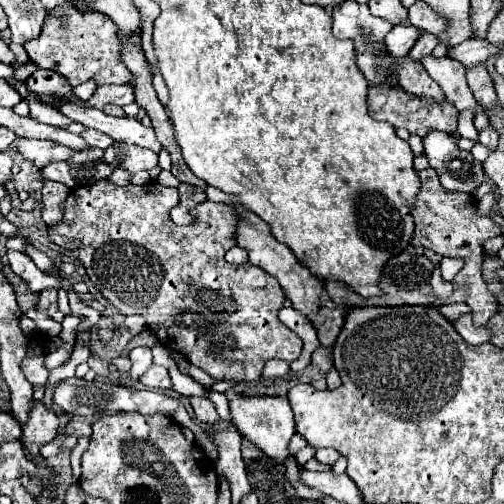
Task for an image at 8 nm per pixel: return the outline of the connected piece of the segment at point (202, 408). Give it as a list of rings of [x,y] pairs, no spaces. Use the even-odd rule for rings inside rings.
[[[189,397],[189,403],[191,403],[191,407],[193,407],[193,411],[201,423],[213,425],[219,421],[215,405],[207,397]]]

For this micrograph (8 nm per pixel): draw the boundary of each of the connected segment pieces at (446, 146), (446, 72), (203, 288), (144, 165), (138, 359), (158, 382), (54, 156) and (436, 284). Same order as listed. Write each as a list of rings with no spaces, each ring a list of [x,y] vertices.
[[[431,129],[423,137],[423,147],[429,165],[437,171],[445,189],[471,193],[483,183],[481,163],[475,161],[469,151],[461,151],[457,147],[455,135]]]
[[[429,55],[421,63],[427,69],[427,73],[433,77],[433,81],[439,83],[439,87],[443,89],[447,99],[457,107],[457,111],[473,109],[477,105],[465,79],[465,67],[459,65],[455,59],[449,57],[435,59]]]
[[[101,181],[73,189],[61,205],[63,219],[49,227],[47,233],[55,245],[71,251],[85,265],[91,283],[119,313],[143,315],[163,347],[181,353],[211,377],[253,381],[261,377],[261,369],[269,359],[297,359],[303,341],[277,317],[277,311],[285,301],[277,279],[253,263],[231,265],[225,261],[227,249],[235,247],[233,229],[237,217],[233,211],[225,203],[203,201],[191,209],[191,215],[197,221],[179,227],[169,217],[169,211],[175,205],[179,205],[179,193],[173,187],[163,187],[153,181],[119,187],[111,181]]]
[[[113,143],[105,149],[105,163],[125,169],[129,173],[149,171],[157,167],[157,153],[143,149],[139,145],[127,145],[127,143]]]
[[[135,347],[131,353],[129,353],[131,361],[133,361],[133,367],[129,371],[129,377],[131,381],[139,381],[139,377],[151,367],[153,363],[153,355],[151,355],[151,349],[149,347]]]
[[[153,365],[153,367],[141,377],[141,383],[143,383],[145,387],[149,387],[149,389],[171,389],[171,387],[173,387],[167,369],[161,367],[161,365]]]
[[[21,139],[19,151],[25,159],[37,163],[37,167],[45,167],[51,161],[67,161],[75,153],[73,149],[57,145],[53,141],[31,141],[31,139]]]
[[[437,265],[437,267],[435,267],[435,271],[433,271],[431,287],[433,287],[435,295],[437,295],[437,303],[435,303],[435,305],[449,303],[449,295],[451,295],[453,283],[451,283],[451,281],[443,281],[443,279],[441,279],[441,269],[439,269],[439,265]]]

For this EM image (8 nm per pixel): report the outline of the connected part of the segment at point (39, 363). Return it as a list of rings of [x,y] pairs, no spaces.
[[[43,355],[23,359],[21,371],[23,371],[25,379],[27,379],[29,383],[33,383],[33,385],[45,385],[45,383],[47,383],[49,371],[47,371],[45,365],[43,365]]]

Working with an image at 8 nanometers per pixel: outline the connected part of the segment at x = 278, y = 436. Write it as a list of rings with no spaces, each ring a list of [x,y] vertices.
[[[227,389],[225,397],[229,401],[231,409],[231,423],[237,427],[237,431],[247,437],[255,447],[259,447],[263,453],[267,453],[271,459],[283,463],[289,457],[287,445],[289,435],[295,435],[295,423],[293,423],[293,411],[289,407],[287,397],[267,397],[267,395],[241,395],[235,389]]]

